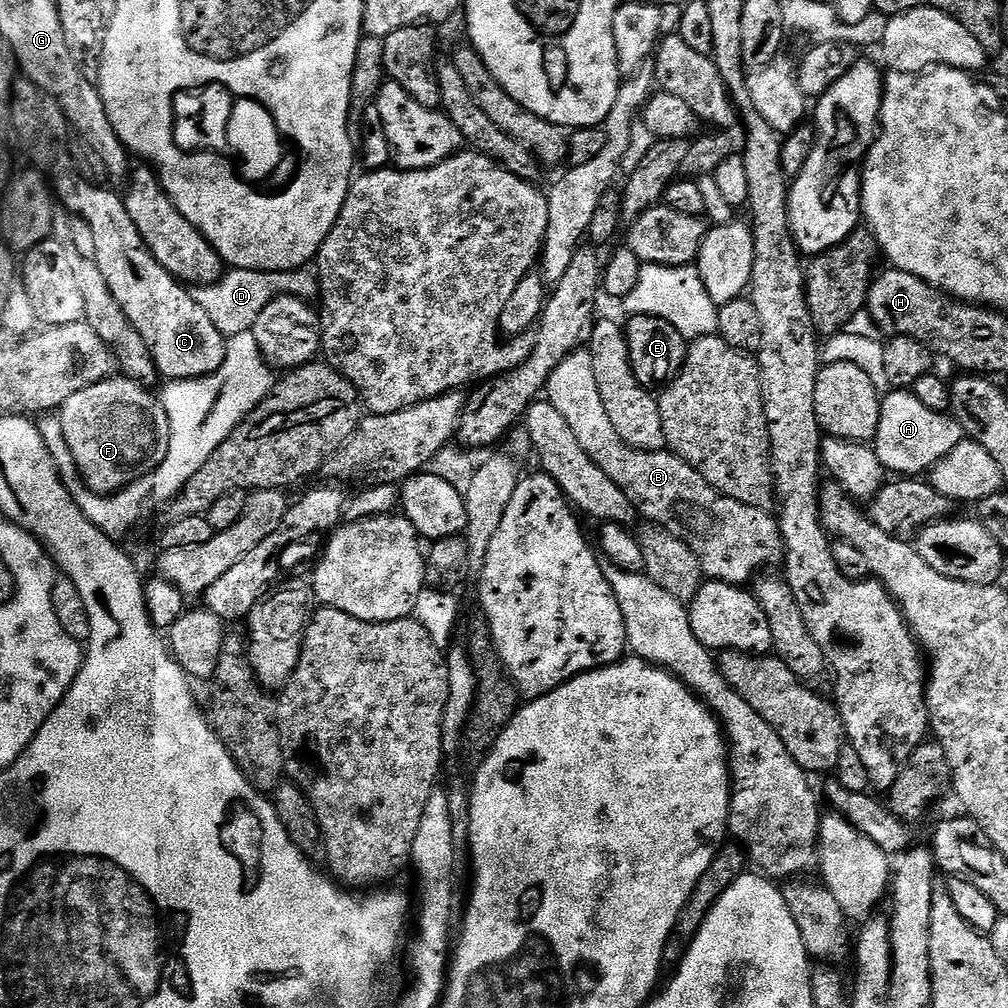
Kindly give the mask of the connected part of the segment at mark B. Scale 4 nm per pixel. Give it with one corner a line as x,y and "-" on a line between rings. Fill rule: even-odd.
591,351
571,352
562,362
562,366
558,366
554,374
550,374
546,400
554,406
554,410
558,410
558,414
562,414
562,418
566,418
570,430
574,430
578,442
582,445
582,450
586,450
586,454
590,454
590,458
594,458
594,462
598,462
598,466
606,470
609,478
614,478
614,482
622,486
626,498
630,498
637,513
645,521
657,524
675,538
680,538
697,555
703,575
708,580
721,580
727,584
744,586
757,575
758,570
767,569
764,568
767,564
781,563
784,555
784,539
780,536
777,517
771,511
746,506
742,502
734,502
732,498
726,498
717,488
711,488
706,478
698,474
698,470
694,470
673,452
667,450
643,452
637,448
631,448
629,444
622,442
622,438
618,438
618,430
614,430
614,422
610,422
610,414
606,414
600,387
594,378

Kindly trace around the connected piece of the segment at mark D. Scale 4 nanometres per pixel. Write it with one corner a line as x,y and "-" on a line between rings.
311,267
291,272
255,272
249,268
237,268
225,273
217,284
207,285
202,296
208,306
208,313
214,318
225,336
231,338
243,332
253,331
261,323
264,311
280,296
312,298
322,288
321,281
311,272

